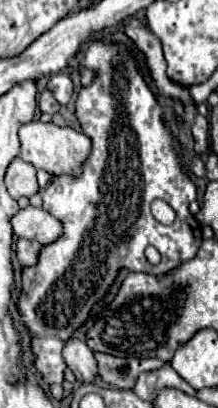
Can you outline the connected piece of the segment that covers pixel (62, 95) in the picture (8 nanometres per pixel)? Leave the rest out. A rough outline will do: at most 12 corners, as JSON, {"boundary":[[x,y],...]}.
{"boundary":[[67,73],[51,77],[47,87],[61,105],[73,95]]}

